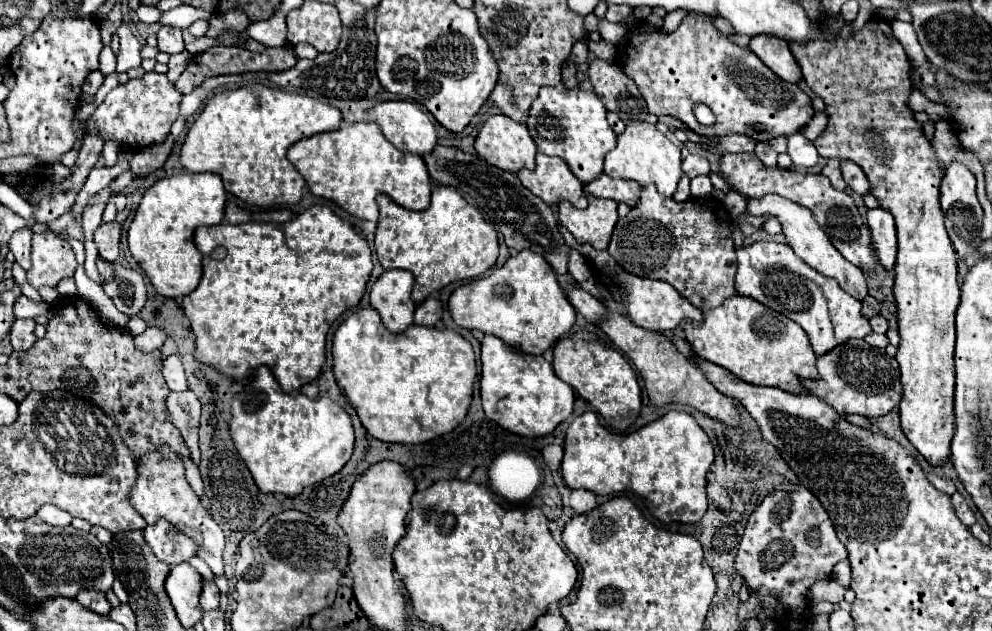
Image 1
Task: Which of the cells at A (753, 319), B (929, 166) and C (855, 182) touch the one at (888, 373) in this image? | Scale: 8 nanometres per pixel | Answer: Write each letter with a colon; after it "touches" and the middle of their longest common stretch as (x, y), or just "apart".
A: touches (810, 378)
B: touches (899, 380)
C: apart

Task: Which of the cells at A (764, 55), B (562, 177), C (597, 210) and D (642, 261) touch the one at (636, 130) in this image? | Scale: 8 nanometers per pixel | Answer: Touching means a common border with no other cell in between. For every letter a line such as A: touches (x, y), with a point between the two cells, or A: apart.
A: apart
B: apart
C: apart
D: touches (657, 189)

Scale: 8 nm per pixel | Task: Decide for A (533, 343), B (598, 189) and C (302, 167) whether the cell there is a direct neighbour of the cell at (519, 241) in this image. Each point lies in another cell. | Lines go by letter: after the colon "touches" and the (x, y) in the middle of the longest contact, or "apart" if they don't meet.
A: touches (541, 258)
B: apart
C: touches (427, 170)

